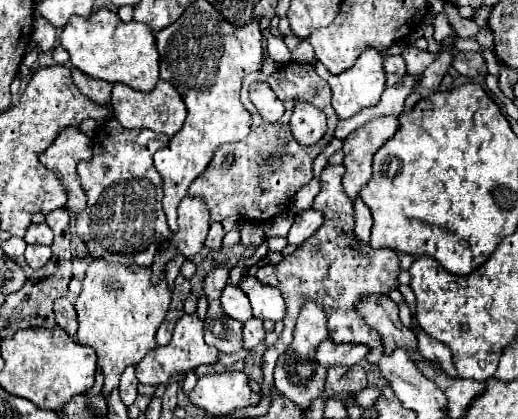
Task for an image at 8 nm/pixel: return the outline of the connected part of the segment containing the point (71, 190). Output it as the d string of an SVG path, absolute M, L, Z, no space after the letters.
M78 126L64 128L54 138L54 142L40 154L40 162L62 180L68 194L66 208L72 212L84 210L86 204L86 196L80 188L80 178L76 174L76 164L88 158L92 158L90 138L82 134Z

